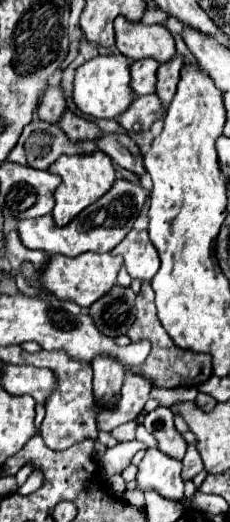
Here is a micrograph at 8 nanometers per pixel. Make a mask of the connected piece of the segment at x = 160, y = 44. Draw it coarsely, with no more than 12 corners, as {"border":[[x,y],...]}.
{"border":[[118,17],[118,51],[132,61],[166,63],[176,53],[162,25]]}

